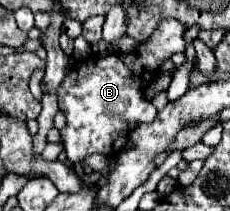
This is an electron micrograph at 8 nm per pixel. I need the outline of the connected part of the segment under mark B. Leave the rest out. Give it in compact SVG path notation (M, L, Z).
M162 19L148 41L136 47L136 53L90 55L76 61L68 77L58 87L58 109L66 115L66 127L60 131L68 157L88 157L100 153L116 157L128 141L126 123L154 121L156 107L144 101L144 89L160 73L164 61L184 51L184 25L176 19Z

